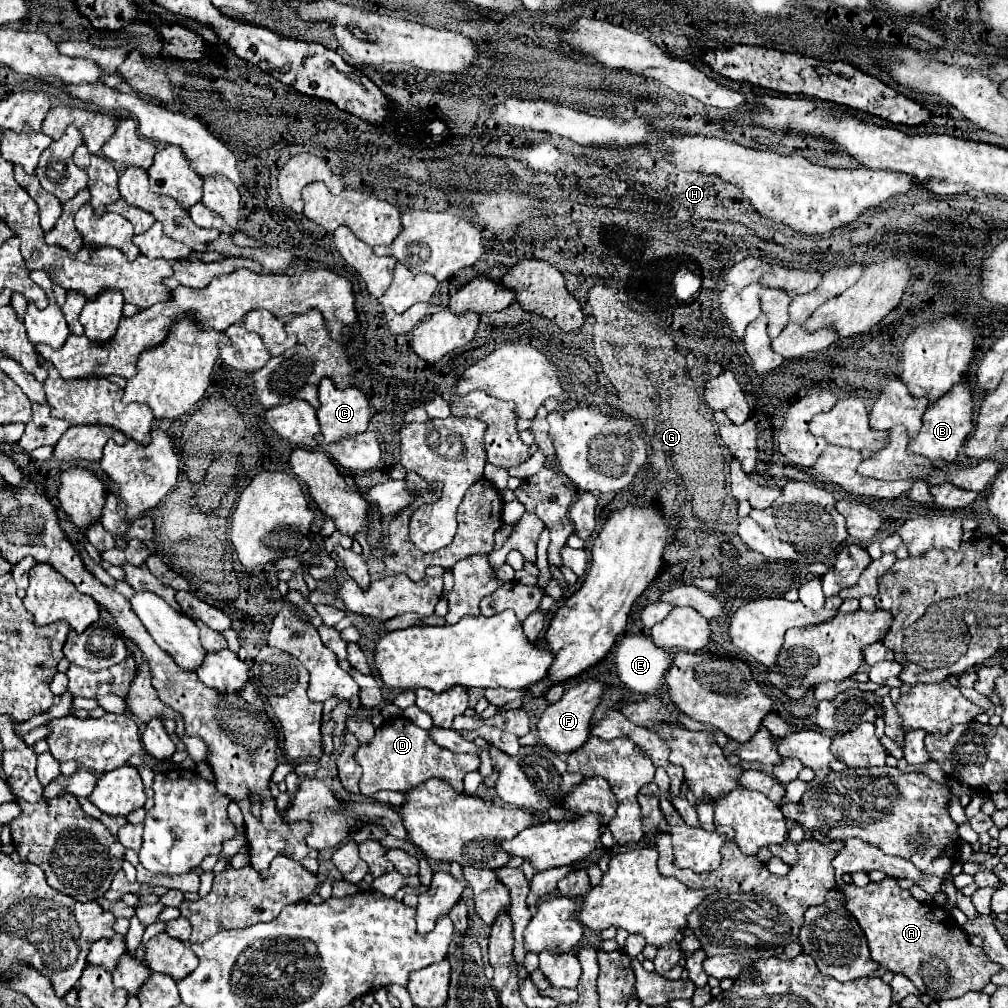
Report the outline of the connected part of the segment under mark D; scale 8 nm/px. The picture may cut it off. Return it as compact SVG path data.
M402 714L388 718L382 726L378 726L376 736L370 742L358 746L356 760L364 770L362 778L360 778L360 792L366 796L372 796L380 790L408 792L408 790L420 786L422 782L426 782L430 778L444 778L456 790L460 790L464 774L472 772L480 766L478 756L454 754L448 748L438 746L430 738L430 732L418 728L412 720L408 720Z

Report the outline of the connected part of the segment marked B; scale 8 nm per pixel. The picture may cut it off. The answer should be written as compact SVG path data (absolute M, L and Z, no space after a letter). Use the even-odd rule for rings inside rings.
M964 374L962 380L954 384L950 392L946 392L942 398L938 398L934 404L926 408L924 418L922 418L922 430L918 432L918 436L910 440L910 446L908 446L910 452L922 454L930 460L938 460L938 458L944 458L948 462L956 460L968 434L972 432L972 414L974 414L974 392Z

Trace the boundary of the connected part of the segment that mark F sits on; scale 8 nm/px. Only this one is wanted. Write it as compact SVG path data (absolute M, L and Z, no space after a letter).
M584 680L572 688L568 688L564 692L564 696L550 704L542 718L538 720L538 738L556 754L568 754L578 750L588 738L590 738L590 720L592 720L592 712L600 702L602 696L602 682L598 680Z

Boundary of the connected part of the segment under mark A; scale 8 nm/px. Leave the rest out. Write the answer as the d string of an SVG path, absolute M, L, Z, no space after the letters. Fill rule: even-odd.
M886 876L882 882L870 882L864 888L858 888L854 884L840 884L838 892L844 896L848 912L858 920L860 928L864 930L872 958L880 962L880 966L886 966L896 974L908 976L922 994L932 996L936 1002L940 1002L942 998L958 998L970 990L982 990L990 982L990 976L1002 970L1000 964L990 962L984 956L984 950L980 946L968 942L968 934L964 930L958 930L954 918L950 916L950 912L946 912L946 908L918 902L910 890L898 886L896 878Z

